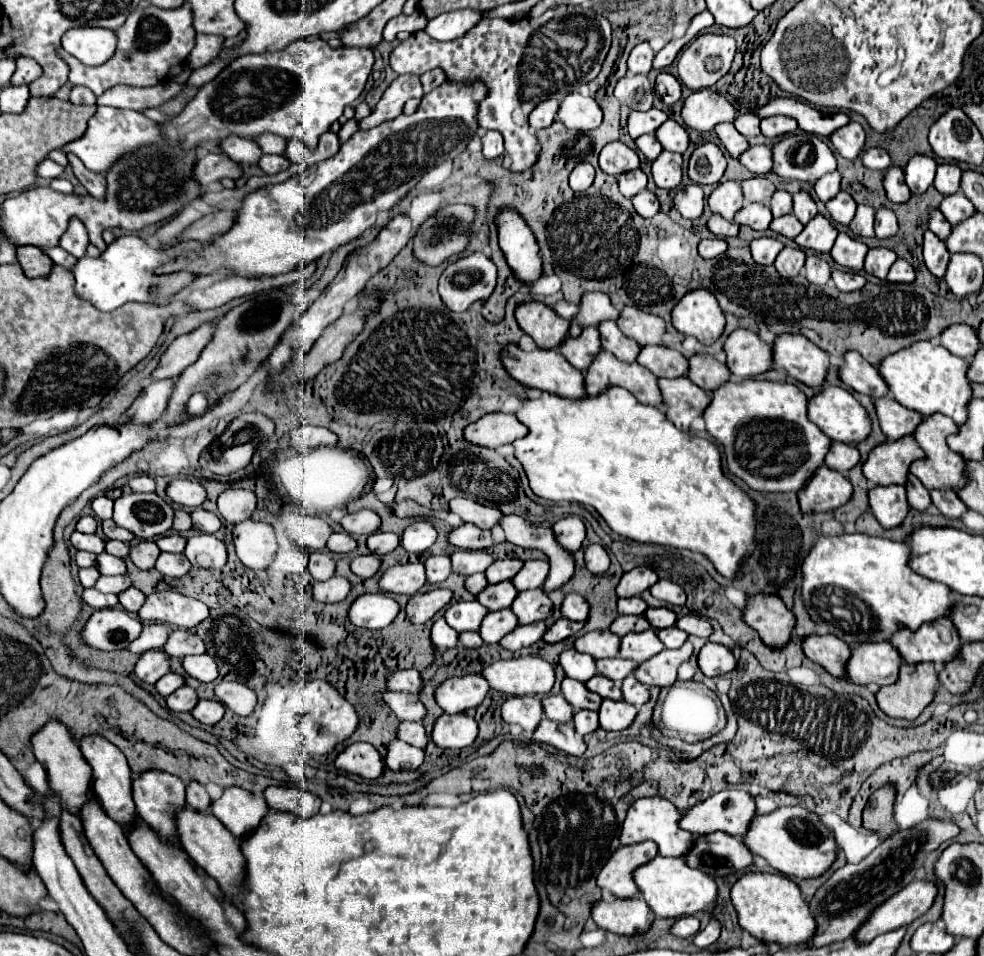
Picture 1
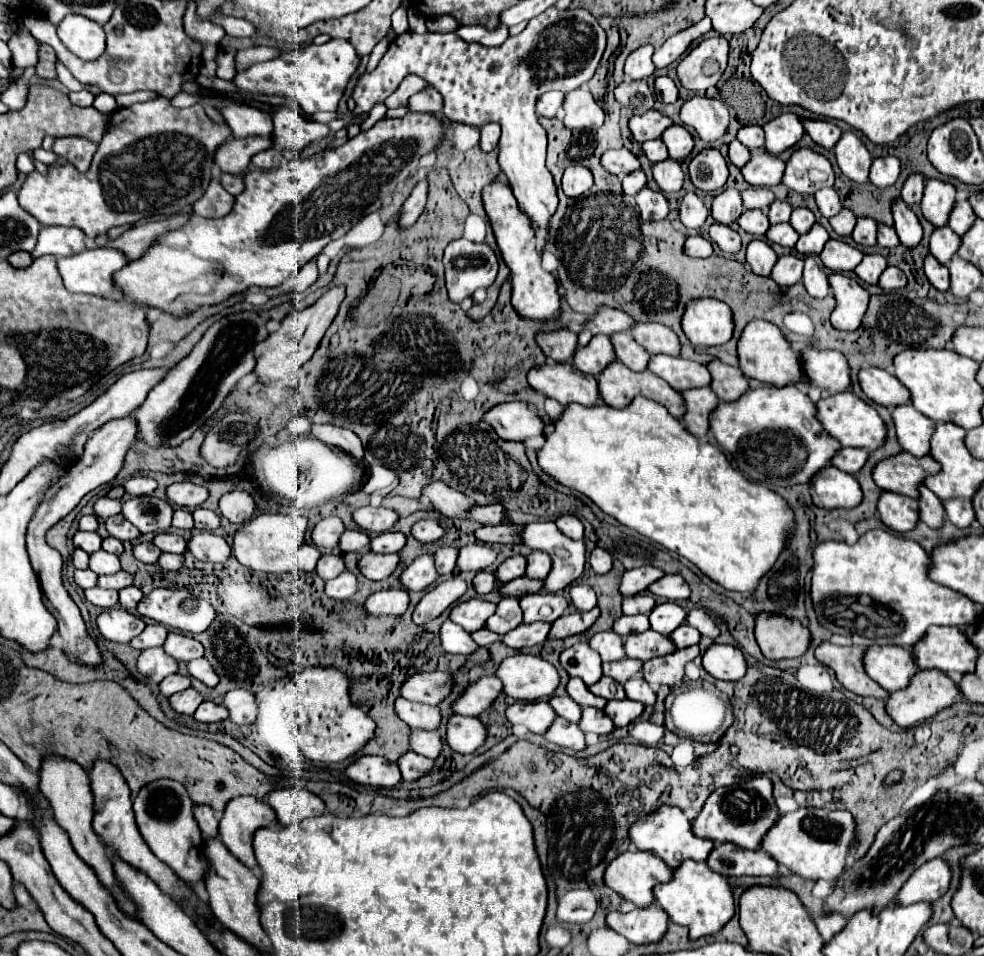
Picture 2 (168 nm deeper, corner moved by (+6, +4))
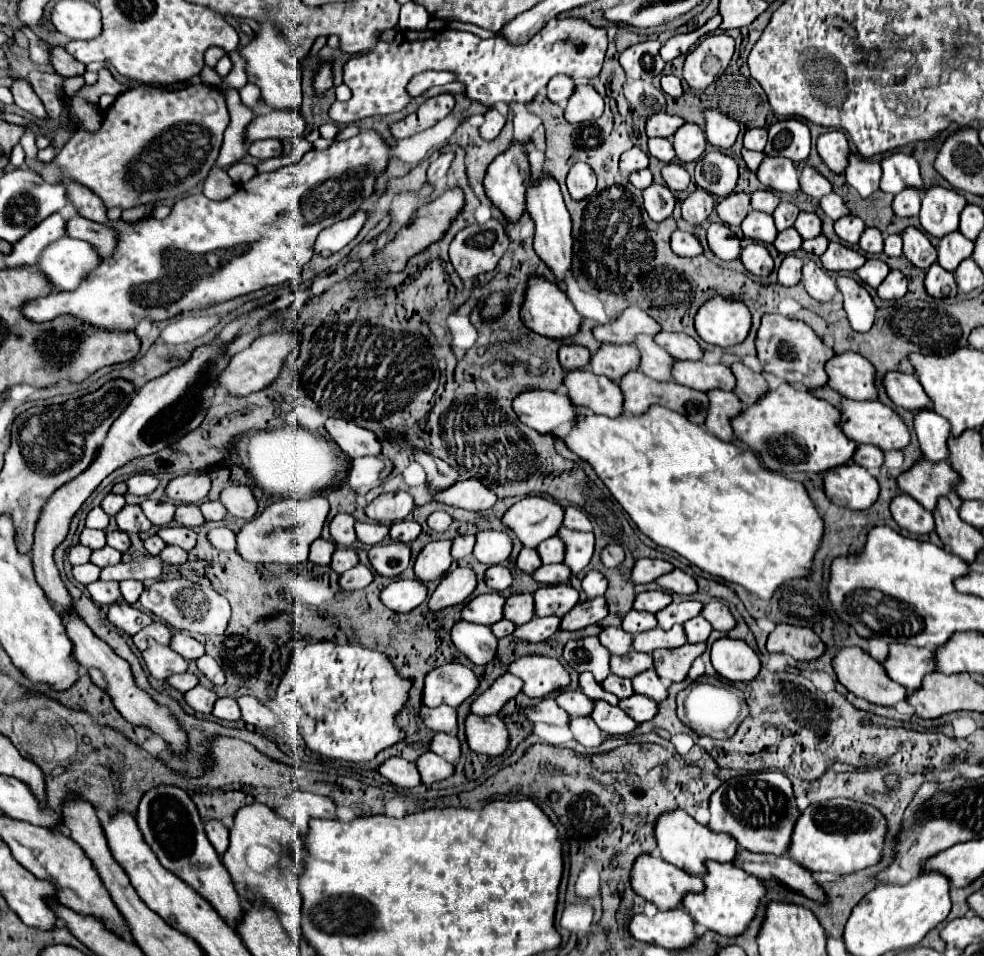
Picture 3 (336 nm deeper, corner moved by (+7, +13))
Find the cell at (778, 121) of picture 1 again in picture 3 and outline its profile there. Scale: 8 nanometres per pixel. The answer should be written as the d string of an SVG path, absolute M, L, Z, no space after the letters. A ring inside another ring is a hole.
M786 119L774 123L768 129L768 145L764 153L772 157L786 157L794 163L800 163L808 159L810 147L812 139L808 125L798 119Z

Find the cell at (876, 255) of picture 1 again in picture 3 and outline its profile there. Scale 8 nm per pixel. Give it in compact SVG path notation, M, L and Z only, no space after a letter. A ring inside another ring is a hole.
M868 259L858 271L858 277L864 281L864 283L868 283L870 287L874 287L874 289L878 289L878 285L886 279L886 275L890 273L890 267L884 263L884 261L880 261L880 259Z

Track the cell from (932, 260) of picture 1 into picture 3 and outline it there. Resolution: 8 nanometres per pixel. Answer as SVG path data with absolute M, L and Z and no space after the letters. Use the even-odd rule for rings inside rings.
M934 263L932 269L926 273L926 291L930 297L936 297L936 299L954 297L958 293L958 285L952 273L944 271L938 263Z

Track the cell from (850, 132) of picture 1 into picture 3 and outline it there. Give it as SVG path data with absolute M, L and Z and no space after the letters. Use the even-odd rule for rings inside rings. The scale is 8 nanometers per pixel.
M850 155L850 165L846 171L846 181L848 185L852 185L862 197L872 195L874 191L880 189L880 165L868 159L862 159L858 155Z

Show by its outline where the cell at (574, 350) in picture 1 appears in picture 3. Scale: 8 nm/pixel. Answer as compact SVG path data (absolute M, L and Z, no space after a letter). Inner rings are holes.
M602 345L590 359L590 371L604 375L612 381L620 381L626 371L640 367L640 351L634 345Z

